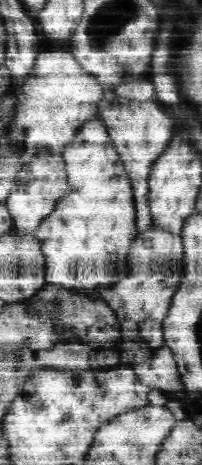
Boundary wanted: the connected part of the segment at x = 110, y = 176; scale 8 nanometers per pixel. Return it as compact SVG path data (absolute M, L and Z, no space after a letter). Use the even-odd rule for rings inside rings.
M89 120L82 125L74 141L64 149L63 157L67 161L68 185L79 185L81 189L69 189L67 195L59 201L57 209L39 225L34 233L44 255L44 279L49 283L61 283L67 289L91 289L99 283L119 281L123 273L127 273L125 261L131 245L131 237L135 237L135 205L133 205L133 189L125 175L123 163L115 151L103 124L99 120Z

